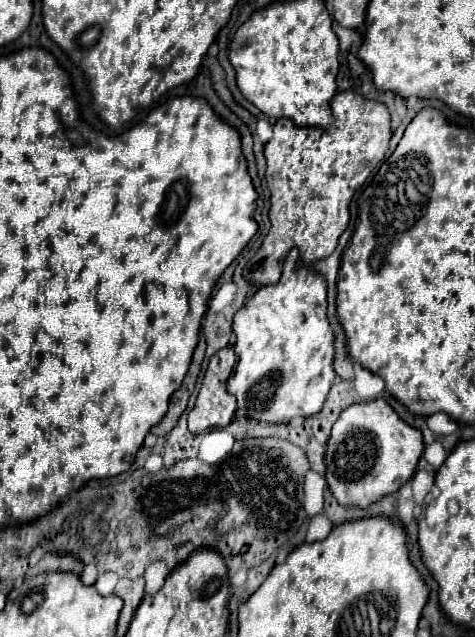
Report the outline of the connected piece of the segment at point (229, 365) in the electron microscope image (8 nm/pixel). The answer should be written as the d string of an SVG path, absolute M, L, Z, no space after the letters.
M233 347L217 351L207 365L197 401L187 417L191 433L201 433L211 427L227 427L235 415L235 399L227 391L227 379L235 365Z

